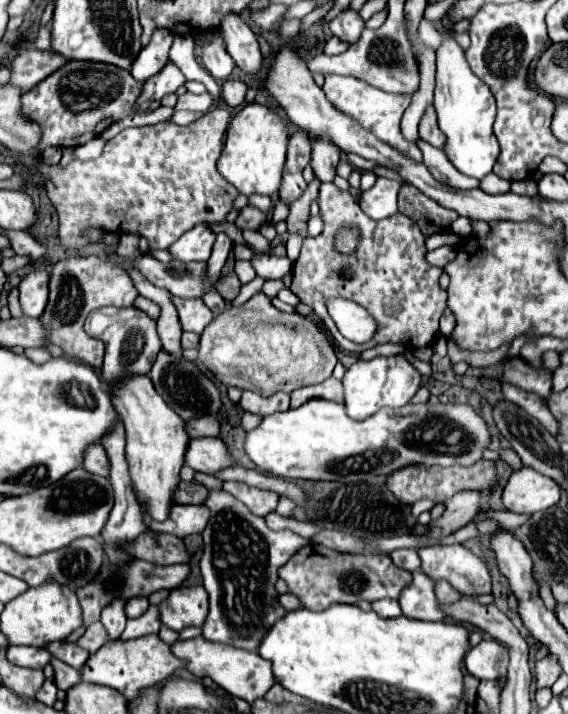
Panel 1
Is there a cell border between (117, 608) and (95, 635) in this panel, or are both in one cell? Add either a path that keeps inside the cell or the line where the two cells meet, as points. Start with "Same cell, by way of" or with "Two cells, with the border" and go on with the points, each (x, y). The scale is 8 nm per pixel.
Two cells, with the border (100, 620), (102, 626), (105, 626), (106, 634), (109, 634), (111, 641)

